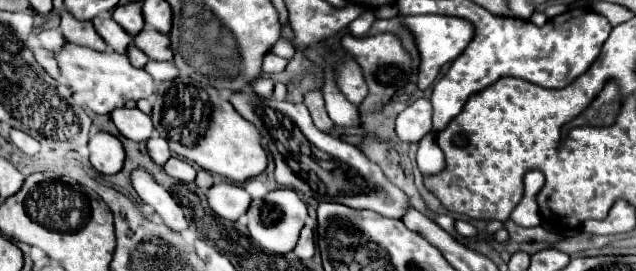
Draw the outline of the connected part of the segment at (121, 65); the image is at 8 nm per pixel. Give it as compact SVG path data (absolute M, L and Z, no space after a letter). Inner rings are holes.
M65 44L63 50L57 54L57 62L59 62L61 76L67 82L67 86L73 92L81 92L85 96L85 104L95 114L109 114L115 108L125 106L127 100L153 98L153 94L155 94L153 78L143 68L131 66L129 60L117 52L97 54L83 46Z

